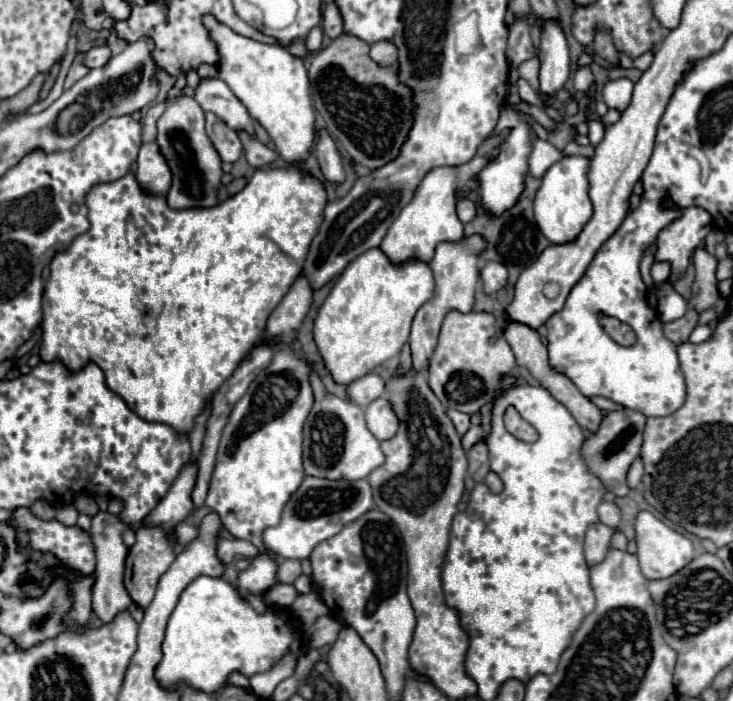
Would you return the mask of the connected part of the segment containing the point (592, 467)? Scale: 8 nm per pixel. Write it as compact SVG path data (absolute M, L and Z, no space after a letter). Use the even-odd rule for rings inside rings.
M632 409L612 411L612 413L606 413L606 417L600 423L600 429L584 441L582 455L588 465L588 471L592 471L606 485L606 489L612 491L616 497L628 495L626 473L632 461L640 455L644 423L646 423L646 417L640 415L638 411L632 411Z

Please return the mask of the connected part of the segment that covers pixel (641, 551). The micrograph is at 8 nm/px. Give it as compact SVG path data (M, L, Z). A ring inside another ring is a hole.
M642 511L636 517L634 527L636 527L636 543L638 543L638 561L640 561L640 569L642 569L646 579L672 577L676 571L684 569L696 557L694 545L692 545L690 539L686 539L680 533L676 533L674 529L664 525L660 519L656 519L648 511Z

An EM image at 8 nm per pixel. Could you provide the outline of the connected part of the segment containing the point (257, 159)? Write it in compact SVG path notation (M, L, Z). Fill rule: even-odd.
M240 133L240 139L242 139L242 145L244 145L244 155L248 157L248 163L254 167L254 169L260 169L260 167L266 167L270 163L276 161L278 153L268 149L266 145L262 145L258 139L250 139L246 133Z

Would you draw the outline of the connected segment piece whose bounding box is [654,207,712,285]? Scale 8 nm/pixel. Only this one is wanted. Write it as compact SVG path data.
M688 207L684 209L680 219L658 233L658 249L654 253L654 261L670 263L670 285L674 285L674 281L684 275L692 251L706 239L708 231L712 229L710 223L712 217L704 209Z

